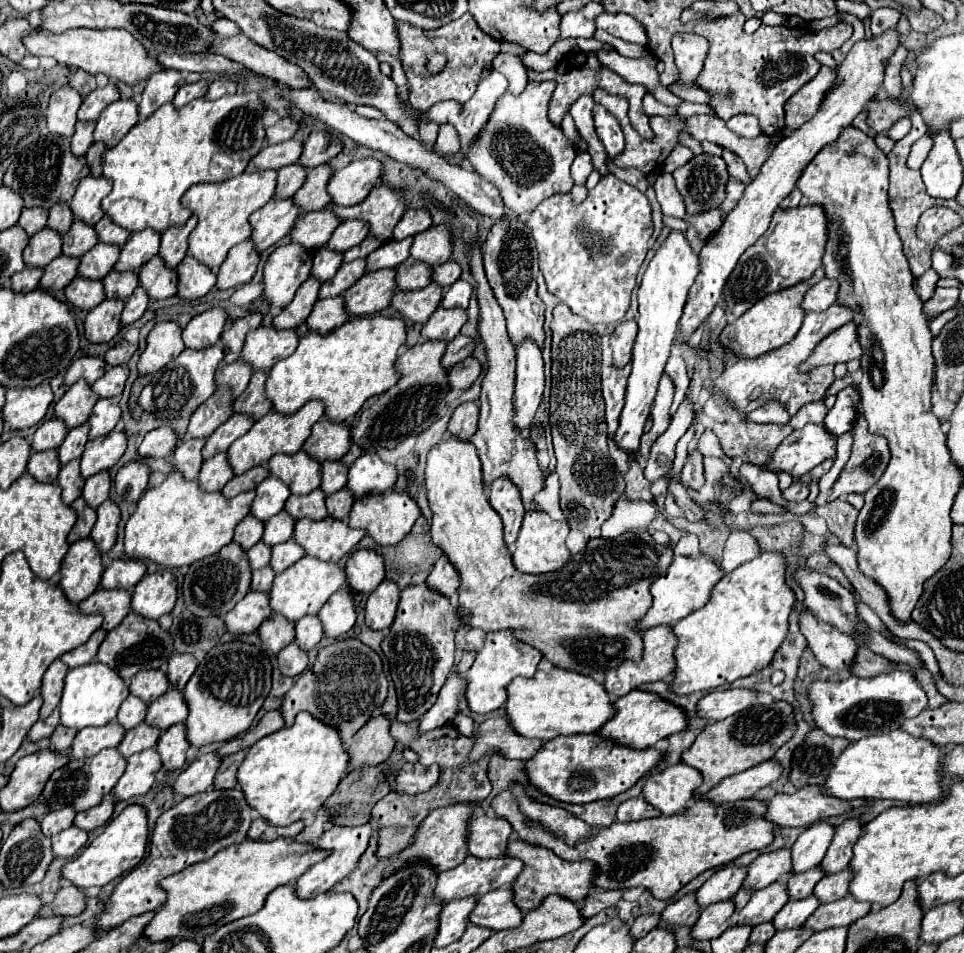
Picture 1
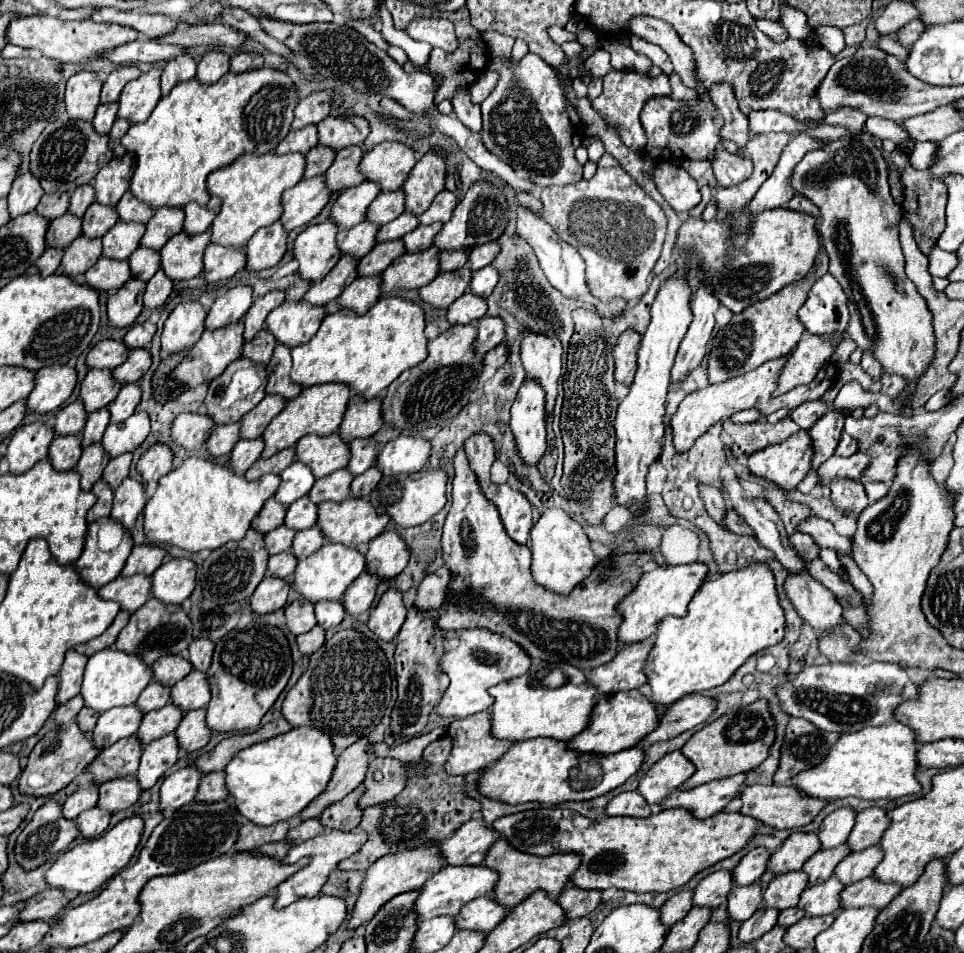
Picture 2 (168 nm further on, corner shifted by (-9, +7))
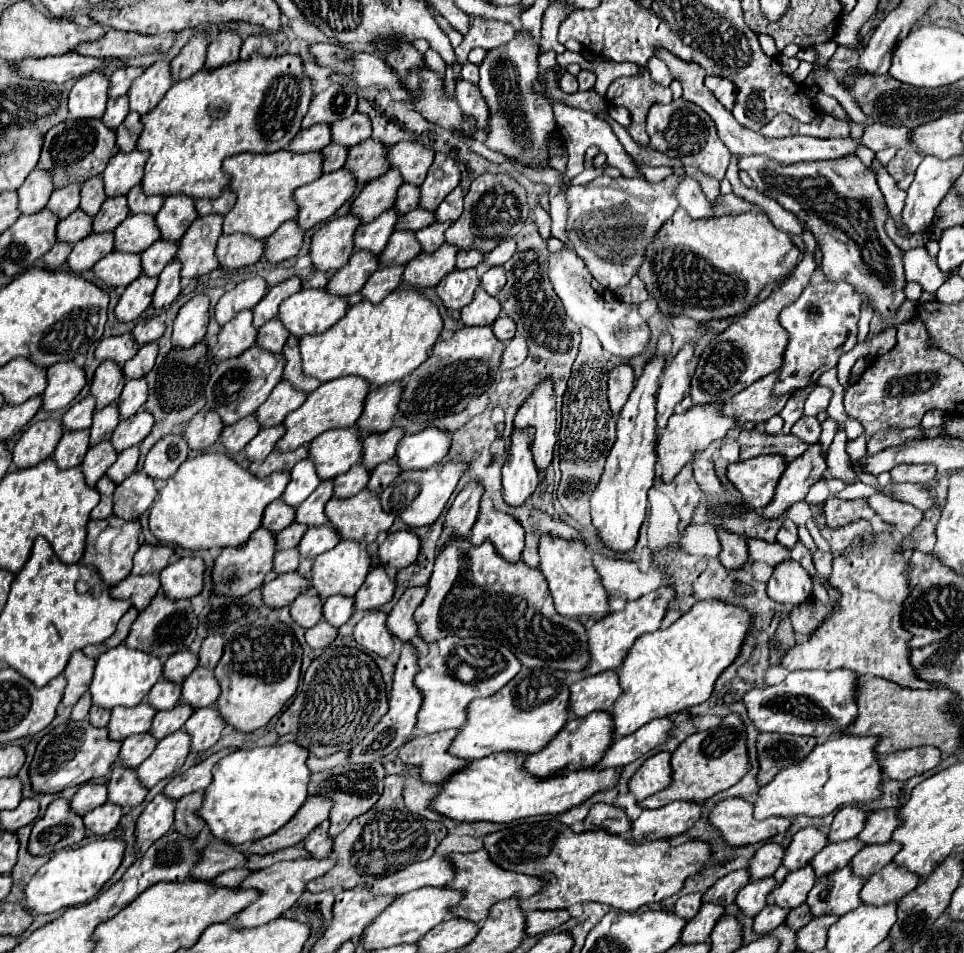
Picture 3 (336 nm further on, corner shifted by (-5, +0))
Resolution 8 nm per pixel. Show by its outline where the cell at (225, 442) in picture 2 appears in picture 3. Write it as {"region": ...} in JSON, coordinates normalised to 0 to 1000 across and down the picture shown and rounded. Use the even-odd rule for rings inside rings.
{"region":[[[257,437],[251,439],[249,443],[241,445],[241,447],[232,447],[230,455],[228,455],[228,466],[239,474],[245,476],[249,474],[266,455],[268,455],[268,445],[266,445],[266,437]]]}

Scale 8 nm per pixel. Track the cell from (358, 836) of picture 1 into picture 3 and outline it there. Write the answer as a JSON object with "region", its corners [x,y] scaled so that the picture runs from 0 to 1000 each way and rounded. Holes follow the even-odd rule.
{"region":[[[320,898],[320,900],[309,900],[309,902],[286,905],[286,907],[278,909],[278,911],[272,911],[272,913],[261,915],[261,919],[257,919],[257,923],[253,923],[249,928],[249,932],[266,932],[266,934],[272,936],[272,940],[263,949],[259,949],[257,953],[253,953],[245,961],[243,970],[245,972],[253,972],[253,974],[263,974],[263,972],[272,972],[272,970],[278,970],[280,965],[290,963],[297,955],[301,955],[311,944],[311,940],[317,936],[317,928],[324,921],[336,919],[346,907],[349,907],[349,900],[346,898],[340,898],[340,900]]]}

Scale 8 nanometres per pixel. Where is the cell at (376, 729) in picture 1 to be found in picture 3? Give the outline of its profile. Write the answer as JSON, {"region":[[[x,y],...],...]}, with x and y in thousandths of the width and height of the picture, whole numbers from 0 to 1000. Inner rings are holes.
{"region":[[[332,833],[320,837],[317,844],[307,852],[307,856],[297,867],[293,867],[290,871],[286,871],[284,875],[280,875],[272,881],[266,881],[259,890],[259,894],[261,896],[278,896],[278,894],[284,894],[290,890],[311,886],[324,869],[328,869],[332,863],[340,860],[344,846],[346,846],[344,839],[336,837]]]}

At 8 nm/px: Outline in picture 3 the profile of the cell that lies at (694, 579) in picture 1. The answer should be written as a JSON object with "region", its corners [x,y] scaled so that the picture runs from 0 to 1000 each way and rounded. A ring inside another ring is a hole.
{"region":[[[685,615],[683,619],[678,619],[670,625],[664,625],[662,630],[649,632],[647,640],[633,642],[633,646],[627,646],[624,651],[620,651],[610,661],[614,695],[610,697],[610,701],[606,705],[608,707],[620,707],[620,705],[627,705],[627,703],[639,703],[647,695],[647,688],[651,686],[651,682],[656,680],[656,676],[660,674],[662,667],[666,667],[670,663],[678,663],[678,661],[685,659],[691,642],[693,642],[693,634],[699,627],[701,627],[701,619],[697,615]]]}

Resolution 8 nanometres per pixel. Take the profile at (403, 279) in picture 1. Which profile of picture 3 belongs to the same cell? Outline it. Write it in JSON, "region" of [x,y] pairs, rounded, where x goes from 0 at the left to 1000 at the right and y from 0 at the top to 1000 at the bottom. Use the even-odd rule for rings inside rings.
{"region":[[[477,262],[473,269],[473,283],[483,283],[483,281],[492,281],[502,273],[500,264],[494,262]]]}

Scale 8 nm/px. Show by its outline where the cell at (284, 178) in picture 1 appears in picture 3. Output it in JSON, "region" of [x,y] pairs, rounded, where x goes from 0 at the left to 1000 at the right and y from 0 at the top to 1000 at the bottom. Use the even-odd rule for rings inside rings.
{"region":[[[340,151],[340,155],[336,155],[332,162],[334,162],[334,178],[336,180],[346,180],[351,176],[357,174],[357,168],[359,168],[359,159],[361,155],[353,153],[353,151]]]}

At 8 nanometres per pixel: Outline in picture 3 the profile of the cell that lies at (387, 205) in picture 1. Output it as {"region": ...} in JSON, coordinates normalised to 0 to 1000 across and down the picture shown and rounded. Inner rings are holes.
{"region":[[[452,162],[450,170],[442,183],[442,189],[436,193],[436,212],[434,218],[452,220],[465,201],[469,201],[477,191],[477,178],[473,170],[463,162]]]}

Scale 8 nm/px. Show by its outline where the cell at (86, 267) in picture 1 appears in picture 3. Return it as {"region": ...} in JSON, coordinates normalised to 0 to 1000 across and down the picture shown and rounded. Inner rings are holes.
{"region":[[[133,227],[120,241],[118,241],[118,262],[131,267],[147,267],[156,256],[164,252],[160,227]]]}

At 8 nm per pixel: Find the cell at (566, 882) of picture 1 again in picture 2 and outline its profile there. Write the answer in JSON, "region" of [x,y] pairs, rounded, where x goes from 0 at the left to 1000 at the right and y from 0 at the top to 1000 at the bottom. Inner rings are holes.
{"region":[[[517,880],[504,895],[502,899],[502,908],[510,914],[517,916],[517,927],[512,931],[512,943],[531,954],[533,950],[537,950],[544,941],[548,941],[550,937],[562,933],[566,937],[573,937],[575,941],[581,939],[581,933],[585,933],[593,920],[593,916],[600,912],[602,908],[602,899],[593,897],[593,895],[577,895],[571,899],[554,899],[554,897],[546,897],[535,893],[533,889],[527,887],[527,882]]]}

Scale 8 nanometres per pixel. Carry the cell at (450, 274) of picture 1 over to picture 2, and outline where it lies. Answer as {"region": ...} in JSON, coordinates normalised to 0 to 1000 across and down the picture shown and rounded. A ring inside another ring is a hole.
{"region":[[[517,255],[496,257],[496,259],[492,259],[492,261],[488,263],[488,268],[485,268],[485,278],[488,278],[490,284],[496,284],[496,282],[508,278],[508,276],[515,272],[517,265],[519,265],[519,257],[517,257]]]}

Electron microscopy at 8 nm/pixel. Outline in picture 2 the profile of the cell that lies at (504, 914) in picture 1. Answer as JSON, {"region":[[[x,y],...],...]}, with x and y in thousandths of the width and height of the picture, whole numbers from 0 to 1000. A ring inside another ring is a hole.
{"region":[[[498,941],[481,950],[477,958],[471,962],[471,971],[475,977],[510,977],[523,962],[527,954],[517,950],[510,941]]]}

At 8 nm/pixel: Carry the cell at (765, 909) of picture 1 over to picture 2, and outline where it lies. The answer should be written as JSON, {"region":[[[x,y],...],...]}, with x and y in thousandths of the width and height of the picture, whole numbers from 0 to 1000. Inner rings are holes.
{"region":[[[820,914],[815,918],[807,918],[793,935],[793,952],[824,952],[828,950],[828,941],[834,931],[838,931],[838,918],[834,914]]]}

